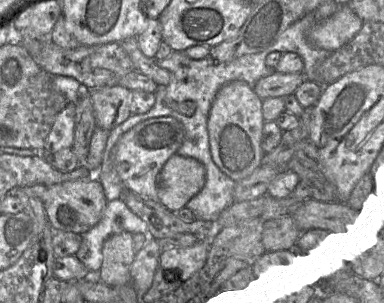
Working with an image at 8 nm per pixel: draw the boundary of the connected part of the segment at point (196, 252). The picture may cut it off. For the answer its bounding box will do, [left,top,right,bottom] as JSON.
[160,241,208,283]

